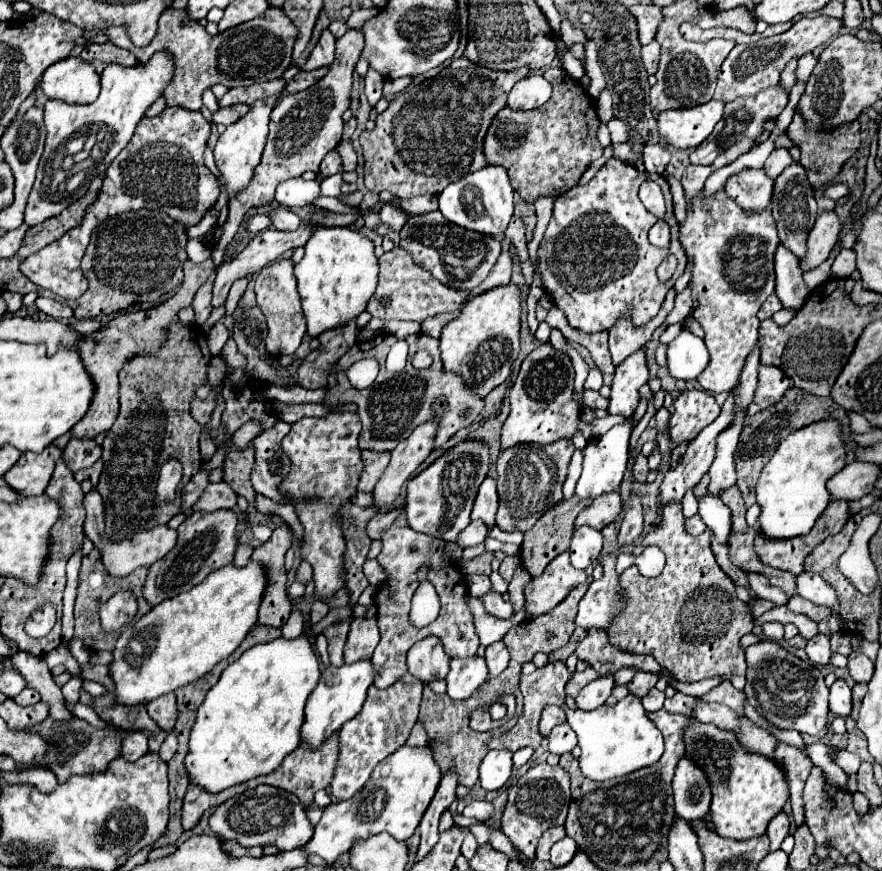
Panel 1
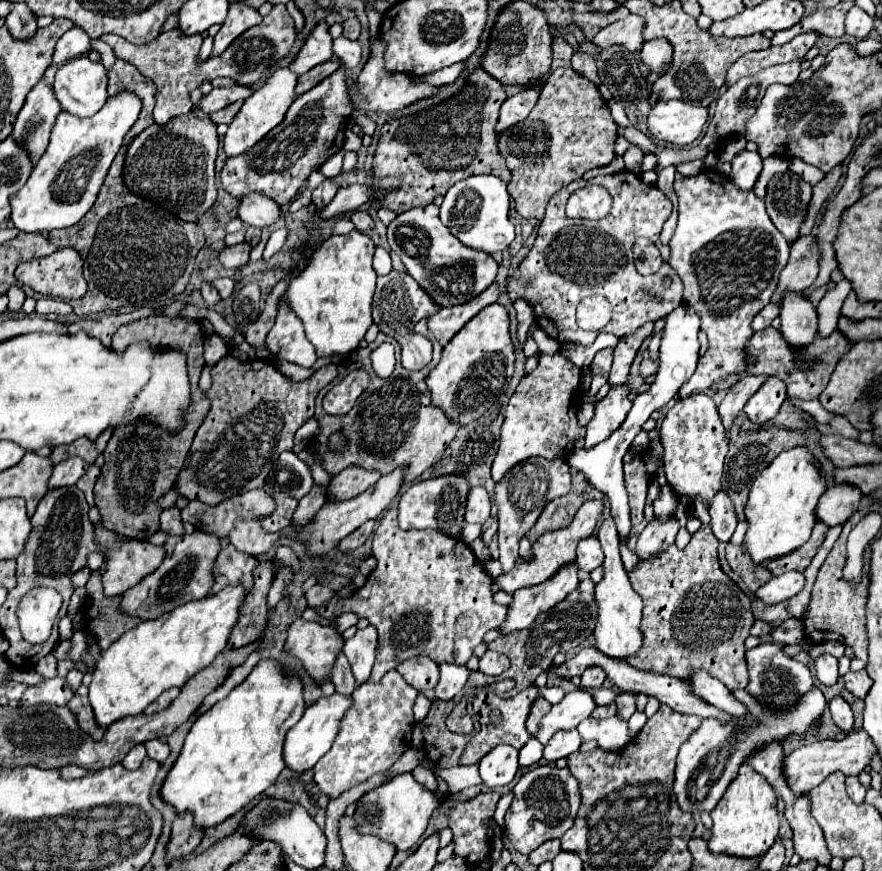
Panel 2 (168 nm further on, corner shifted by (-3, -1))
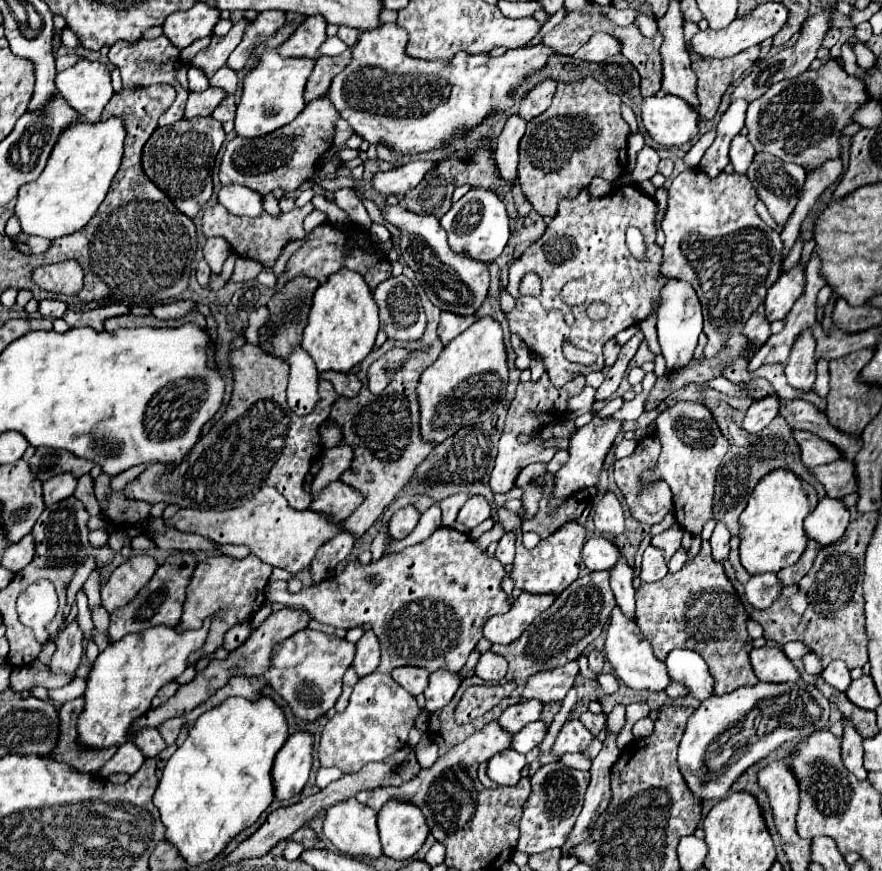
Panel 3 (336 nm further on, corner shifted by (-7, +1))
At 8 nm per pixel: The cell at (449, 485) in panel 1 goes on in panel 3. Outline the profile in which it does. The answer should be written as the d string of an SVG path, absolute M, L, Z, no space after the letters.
M413 506L399 508L391 518L389 518L389 534L395 540L403 540L419 522L419 512Z

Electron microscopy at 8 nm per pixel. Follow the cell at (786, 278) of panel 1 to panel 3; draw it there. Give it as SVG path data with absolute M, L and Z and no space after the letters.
M811 330L801 334L789 354L789 364L785 366L787 384L799 392L811 392L815 382L815 342L811 338Z

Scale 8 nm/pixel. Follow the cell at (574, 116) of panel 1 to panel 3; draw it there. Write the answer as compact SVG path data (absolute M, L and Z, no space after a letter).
M585 78L575 84L557 84L553 104L527 124L527 132L521 140L521 160L519 160L519 182L527 200L533 204L533 210L545 218L557 214L557 206L563 198L575 198L583 188L591 184L595 176L601 176L609 182L617 180L627 168L627 136L629 124L621 116L621 100L617 94L609 92L595 78Z

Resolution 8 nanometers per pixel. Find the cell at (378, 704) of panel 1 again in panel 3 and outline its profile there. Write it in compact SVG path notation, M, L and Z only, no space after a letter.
M373 672L363 676L349 698L345 712L329 718L321 732L319 742L319 760L321 766L337 766L345 774L359 772L369 762L381 762L391 756L395 750L401 750L407 744L407 734L415 724L419 706L415 696L403 690L391 674Z

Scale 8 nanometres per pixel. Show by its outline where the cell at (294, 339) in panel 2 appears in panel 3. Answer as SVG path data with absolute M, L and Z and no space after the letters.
M299 346L293 350L289 366L291 378L287 388L287 404L297 416L307 416L319 402L319 374L315 370L315 362L311 362L311 358L307 358L307 352Z

